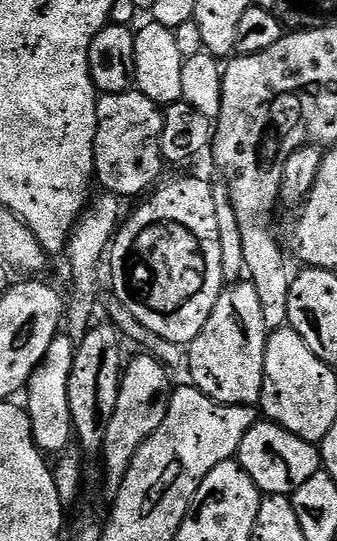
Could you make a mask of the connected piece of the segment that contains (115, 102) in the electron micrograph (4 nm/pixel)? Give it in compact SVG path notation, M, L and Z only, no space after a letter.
M135 87L127 93L105 93L97 100L94 177L99 184L101 181L105 185L104 189L109 194L115 194L120 199L139 198L161 180L160 172L166 168L160 150L163 122L161 106L155 105L145 93Z

